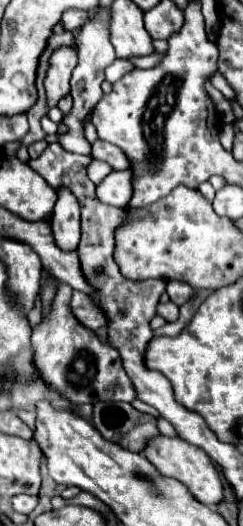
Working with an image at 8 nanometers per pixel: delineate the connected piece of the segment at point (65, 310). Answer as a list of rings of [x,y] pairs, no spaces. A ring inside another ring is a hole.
[[[61,283],[51,305],[51,313],[33,329],[31,349],[33,365],[39,369],[41,381],[57,389],[73,405],[95,403],[95,401],[133,401],[135,391],[121,367],[119,353],[99,341],[91,329],[83,327],[69,311],[71,287]]]

